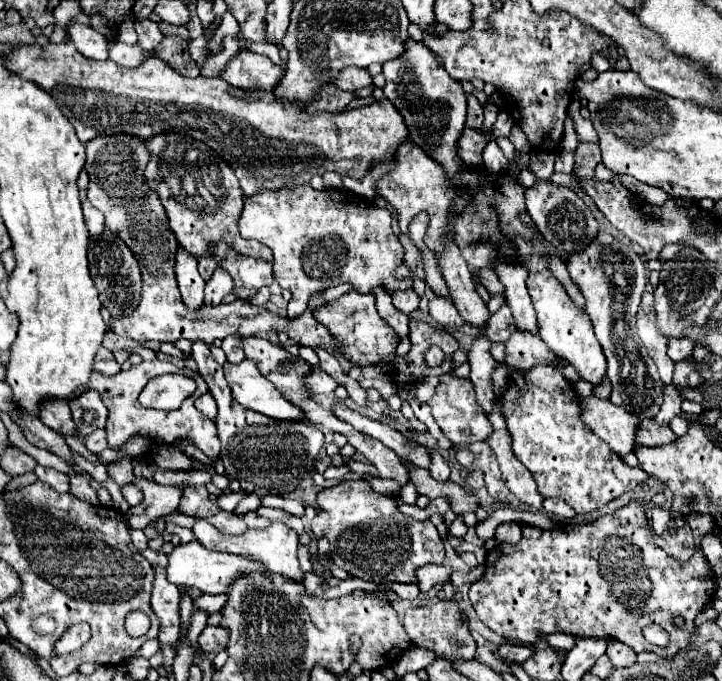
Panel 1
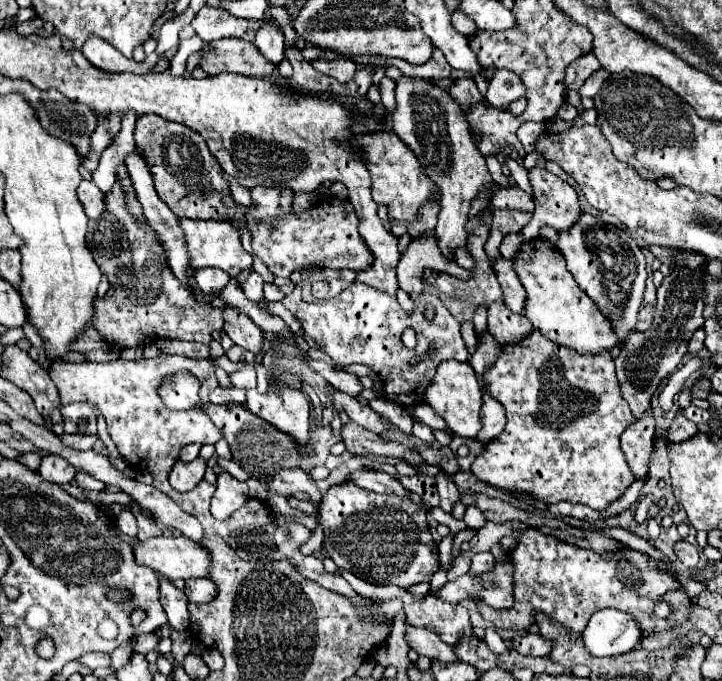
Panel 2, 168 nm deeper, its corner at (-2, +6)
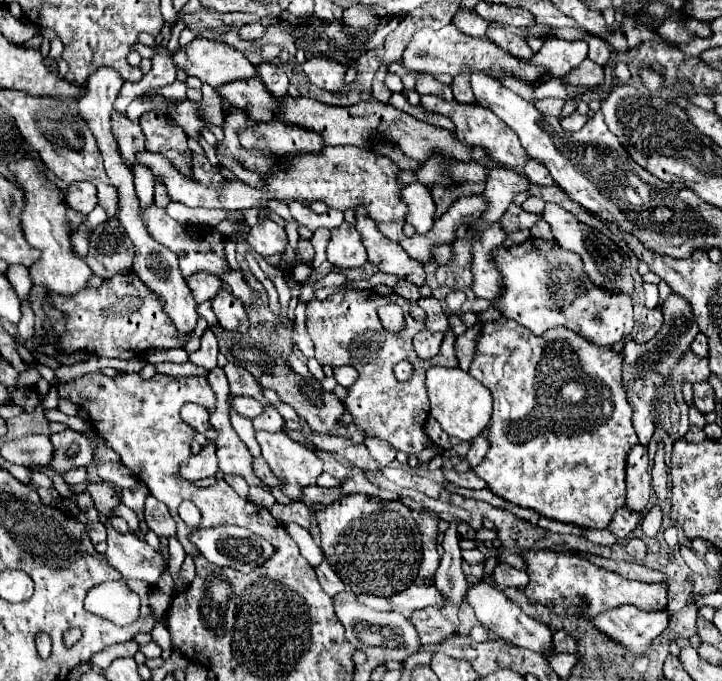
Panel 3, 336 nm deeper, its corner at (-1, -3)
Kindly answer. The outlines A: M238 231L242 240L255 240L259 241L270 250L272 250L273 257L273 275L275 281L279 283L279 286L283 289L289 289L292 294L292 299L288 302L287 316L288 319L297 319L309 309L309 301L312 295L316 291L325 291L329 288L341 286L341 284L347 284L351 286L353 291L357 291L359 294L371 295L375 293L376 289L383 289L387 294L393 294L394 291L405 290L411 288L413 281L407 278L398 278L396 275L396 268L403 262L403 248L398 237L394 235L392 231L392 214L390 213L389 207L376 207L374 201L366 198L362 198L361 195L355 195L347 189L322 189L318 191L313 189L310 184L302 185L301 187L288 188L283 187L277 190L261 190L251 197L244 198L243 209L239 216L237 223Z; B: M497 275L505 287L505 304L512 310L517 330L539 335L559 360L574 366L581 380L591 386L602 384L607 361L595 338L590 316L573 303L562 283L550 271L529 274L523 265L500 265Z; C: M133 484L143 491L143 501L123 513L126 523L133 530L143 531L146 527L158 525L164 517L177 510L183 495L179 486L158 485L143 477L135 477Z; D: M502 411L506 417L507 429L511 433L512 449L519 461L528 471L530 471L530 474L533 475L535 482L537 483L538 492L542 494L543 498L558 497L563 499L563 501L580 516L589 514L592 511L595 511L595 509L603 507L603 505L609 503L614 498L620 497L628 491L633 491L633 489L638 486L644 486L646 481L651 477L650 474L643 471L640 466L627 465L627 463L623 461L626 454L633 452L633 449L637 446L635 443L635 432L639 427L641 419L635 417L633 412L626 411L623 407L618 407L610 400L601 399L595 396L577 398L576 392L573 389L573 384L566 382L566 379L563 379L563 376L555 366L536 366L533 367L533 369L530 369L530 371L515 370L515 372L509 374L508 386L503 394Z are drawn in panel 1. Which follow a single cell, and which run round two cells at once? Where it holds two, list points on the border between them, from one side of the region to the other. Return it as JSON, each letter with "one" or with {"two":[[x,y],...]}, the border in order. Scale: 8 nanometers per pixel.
{"A":"one","B":{"two":[[529,274],[526,277],[525,285],[535,310],[539,334]]},"C":"one","D":{"two":[[579,398],[577,404],[579,406],[580,420],[613,452],[622,458]]}}

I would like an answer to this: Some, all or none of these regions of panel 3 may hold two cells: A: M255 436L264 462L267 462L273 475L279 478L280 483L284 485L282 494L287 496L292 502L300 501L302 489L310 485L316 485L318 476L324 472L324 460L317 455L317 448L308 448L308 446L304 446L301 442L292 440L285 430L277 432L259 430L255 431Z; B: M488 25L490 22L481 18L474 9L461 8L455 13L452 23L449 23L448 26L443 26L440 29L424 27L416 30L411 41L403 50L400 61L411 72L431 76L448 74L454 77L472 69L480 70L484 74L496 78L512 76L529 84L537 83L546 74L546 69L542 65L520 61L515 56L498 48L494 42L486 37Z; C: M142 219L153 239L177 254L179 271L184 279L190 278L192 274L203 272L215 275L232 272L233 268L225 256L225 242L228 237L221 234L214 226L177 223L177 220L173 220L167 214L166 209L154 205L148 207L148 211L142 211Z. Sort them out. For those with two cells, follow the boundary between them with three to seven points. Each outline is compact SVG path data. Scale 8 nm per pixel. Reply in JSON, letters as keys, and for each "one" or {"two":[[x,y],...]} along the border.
{"A":"one","B":{"two":[[452,23],[459,31],[468,35],[485,37]]},"C":"one"}

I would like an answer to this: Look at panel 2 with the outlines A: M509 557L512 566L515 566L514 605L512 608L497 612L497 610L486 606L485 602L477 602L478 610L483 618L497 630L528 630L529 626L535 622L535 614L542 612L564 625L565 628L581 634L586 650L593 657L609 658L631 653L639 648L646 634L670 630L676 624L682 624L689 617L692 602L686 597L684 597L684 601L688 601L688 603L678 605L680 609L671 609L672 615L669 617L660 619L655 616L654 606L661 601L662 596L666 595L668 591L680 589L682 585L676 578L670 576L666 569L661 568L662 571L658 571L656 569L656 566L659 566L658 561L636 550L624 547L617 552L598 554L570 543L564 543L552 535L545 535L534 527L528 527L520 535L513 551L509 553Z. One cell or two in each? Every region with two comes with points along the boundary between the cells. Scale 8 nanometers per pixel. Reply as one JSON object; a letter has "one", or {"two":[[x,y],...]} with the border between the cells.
{"A":{"two":[[581,634],[591,615],[596,610],[604,607],[626,610],[645,634]]}}

